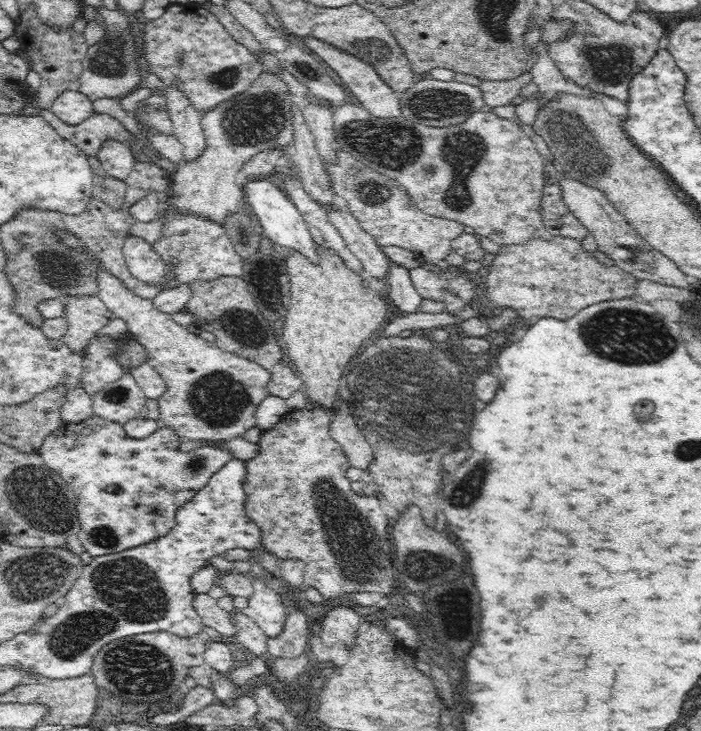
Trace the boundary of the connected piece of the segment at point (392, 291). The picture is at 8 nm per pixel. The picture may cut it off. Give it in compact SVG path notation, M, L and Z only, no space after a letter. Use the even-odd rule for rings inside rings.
M391 260L388 264L385 296L391 299L400 310L407 313L416 312L423 298L415 291L409 275L410 270Z

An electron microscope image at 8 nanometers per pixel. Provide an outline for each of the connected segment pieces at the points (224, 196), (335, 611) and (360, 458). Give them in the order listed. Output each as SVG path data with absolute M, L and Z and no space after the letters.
M264 73L245 92L208 110L198 111L205 137L204 150L192 160L177 163L176 172L168 175L168 185L159 194L157 216L148 222L136 221L129 234L154 244L163 237L163 215L188 214L225 226L227 218L242 212L245 194L236 184L236 176L244 163L262 150L292 144L292 118L296 100L278 74Z
M337 606L328 609L325 617L320 621L322 624L320 638L327 648L340 642L351 650L362 621L361 616L351 607Z
M341 406L333 417L336 420L330 423L330 436L342 446L344 454L348 456L350 466L366 470L368 464L374 460L370 444L366 442L366 438L358 430L358 426L352 422L352 416L350 416L350 412L346 408Z

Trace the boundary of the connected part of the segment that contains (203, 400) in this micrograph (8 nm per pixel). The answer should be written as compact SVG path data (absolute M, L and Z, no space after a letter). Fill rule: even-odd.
M100 271L98 298L106 305L113 318L122 318L130 330L130 337L138 340L148 352L147 363L153 366L164 379L166 390L157 398L160 423L173 428L185 440L227 441L240 437L246 430L256 426L254 412L268 394L270 372L260 363L224 351L218 344L208 342L176 324L170 317L152 305L151 300L142 299L130 291L118 277Z

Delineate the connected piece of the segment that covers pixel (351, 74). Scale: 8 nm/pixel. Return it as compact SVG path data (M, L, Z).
M302 36L304 44L308 46L312 52L321 57L342 79L344 86L350 88L352 94L356 96L358 101L364 105L363 107L372 116L378 118L394 118L401 116L399 93L388 86L384 80L378 75L370 62L362 62L362 60L348 51L344 51L337 46L332 46L329 42L324 42L315 36Z

